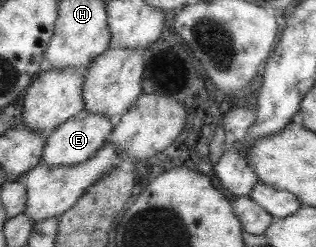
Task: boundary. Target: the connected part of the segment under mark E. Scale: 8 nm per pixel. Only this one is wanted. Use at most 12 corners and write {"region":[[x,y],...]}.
{"region":[[89,110],[48,138],[45,164],[94,158],[113,138],[107,115]]}

